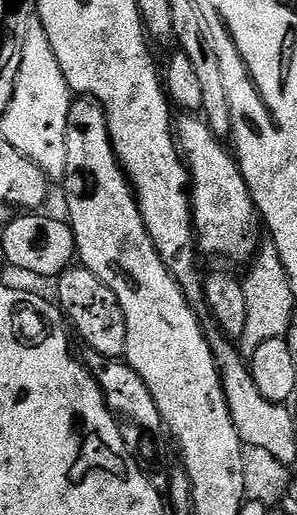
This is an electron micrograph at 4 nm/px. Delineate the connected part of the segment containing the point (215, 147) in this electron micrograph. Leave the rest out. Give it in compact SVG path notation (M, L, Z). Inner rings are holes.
M181 114L175 120L175 135L189 170L193 201L193 231L200 255L222 256L233 264L248 265L259 251L263 228L253 204L241 166L224 148L204 119L197 114ZM258 224L258 225L257 225ZM258 239L258 240L257 240Z

